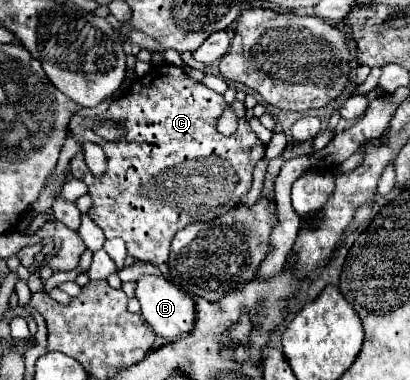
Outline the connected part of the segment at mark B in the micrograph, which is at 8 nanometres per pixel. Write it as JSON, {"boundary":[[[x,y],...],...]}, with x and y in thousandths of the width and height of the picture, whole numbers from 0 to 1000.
{"boundary":[[[346,726],[332,747],[332,784],[346,805],[346,832],[366,863],[400,889],[434,889],[473,874],[478,858],[478,800],[468,779],[420,753],[400,726]]]}

